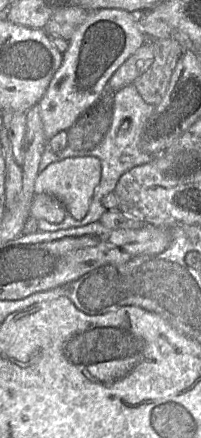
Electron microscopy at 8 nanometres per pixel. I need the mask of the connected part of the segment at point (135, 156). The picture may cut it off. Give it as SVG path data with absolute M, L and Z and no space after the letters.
M128 85L113 94L113 111L112 121L109 130L104 139L91 150L82 151L78 157L96 157L101 162L101 179L95 188L92 200L87 214L83 219L77 220L68 212L64 220L60 223L51 223L44 219L37 220L37 229L33 233L25 233L22 235L34 234L39 231L53 232L71 227L79 227L87 225L91 222L99 221L100 217L107 211L102 204L102 198L114 191L120 177L128 170L151 162L154 157L144 153L140 149L140 141L144 128L148 119L154 113L157 106L147 104L133 85Z

